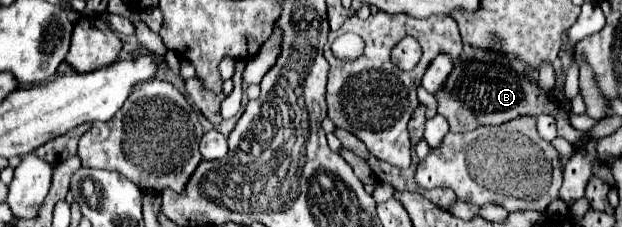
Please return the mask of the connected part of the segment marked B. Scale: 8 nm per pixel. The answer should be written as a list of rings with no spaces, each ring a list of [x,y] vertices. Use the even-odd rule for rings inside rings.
[[[479,49],[473,57],[467,57],[467,61],[459,61],[459,65],[451,71],[443,87],[435,93],[435,97],[439,99],[439,113],[445,115],[453,133],[473,131],[481,125],[503,125],[505,121],[511,121],[517,117],[525,117],[525,115],[537,117],[545,113],[545,115],[555,117],[557,133],[565,137],[569,143],[575,145],[581,137],[585,137],[585,133],[569,125],[563,109],[555,107],[555,103],[551,101],[549,91],[543,91],[535,79],[517,75],[507,65],[505,55],[497,51],[493,53],[491,49],[489,51]],[[479,73],[481,73],[481,79],[479,79]]]

